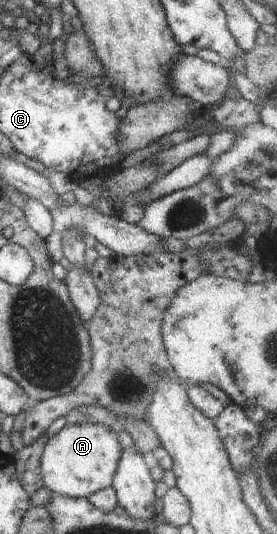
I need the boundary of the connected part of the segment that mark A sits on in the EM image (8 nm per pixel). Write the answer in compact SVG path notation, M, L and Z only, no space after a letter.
M101 423L66 424L43 447L40 468L44 486L71 498L87 498L111 487L123 450L116 433Z

